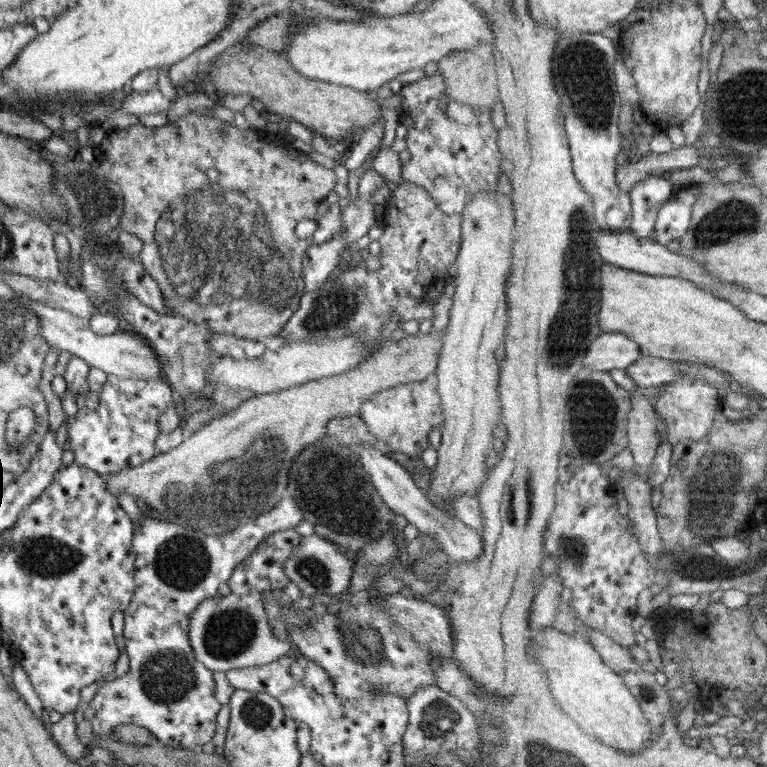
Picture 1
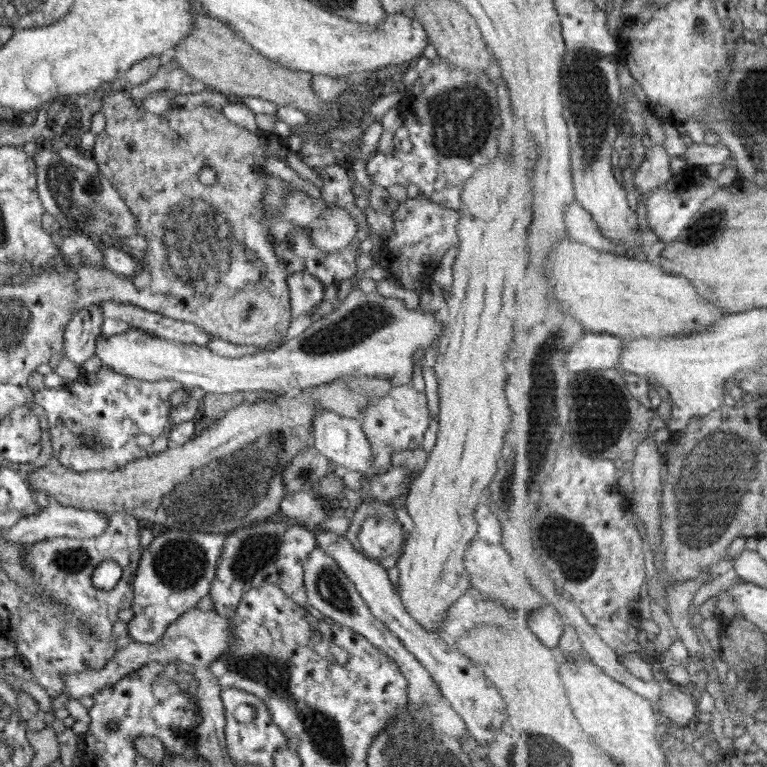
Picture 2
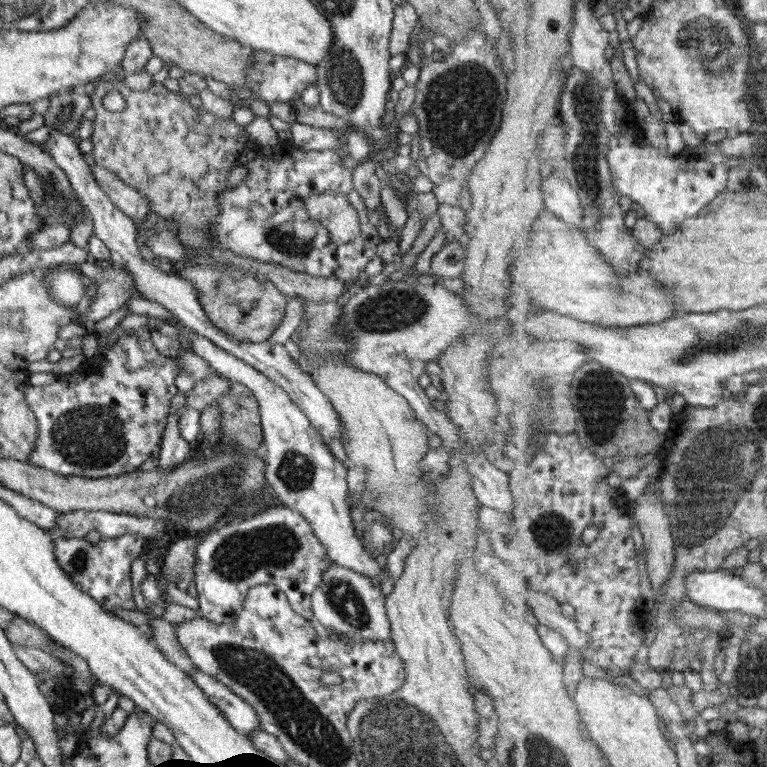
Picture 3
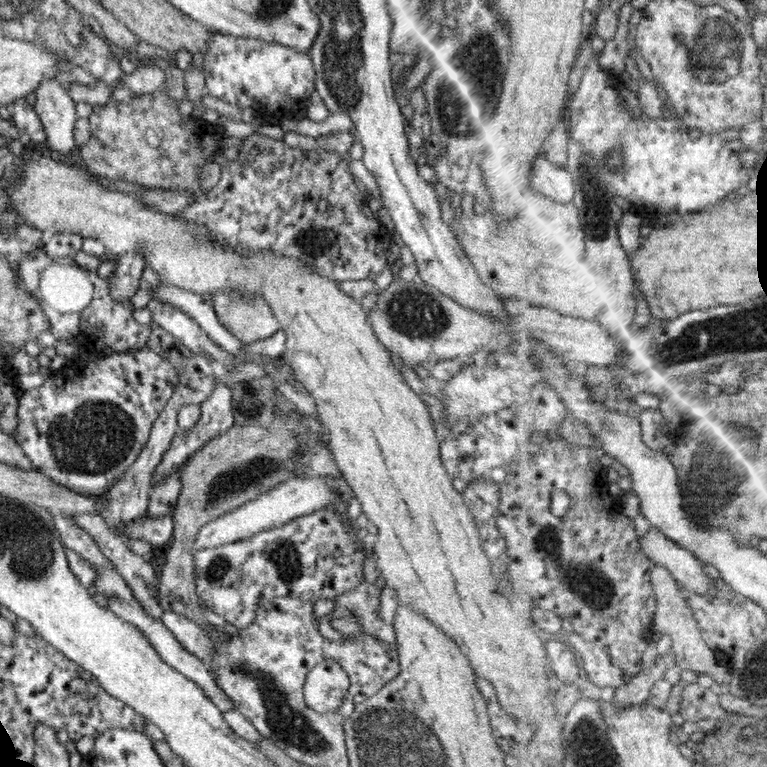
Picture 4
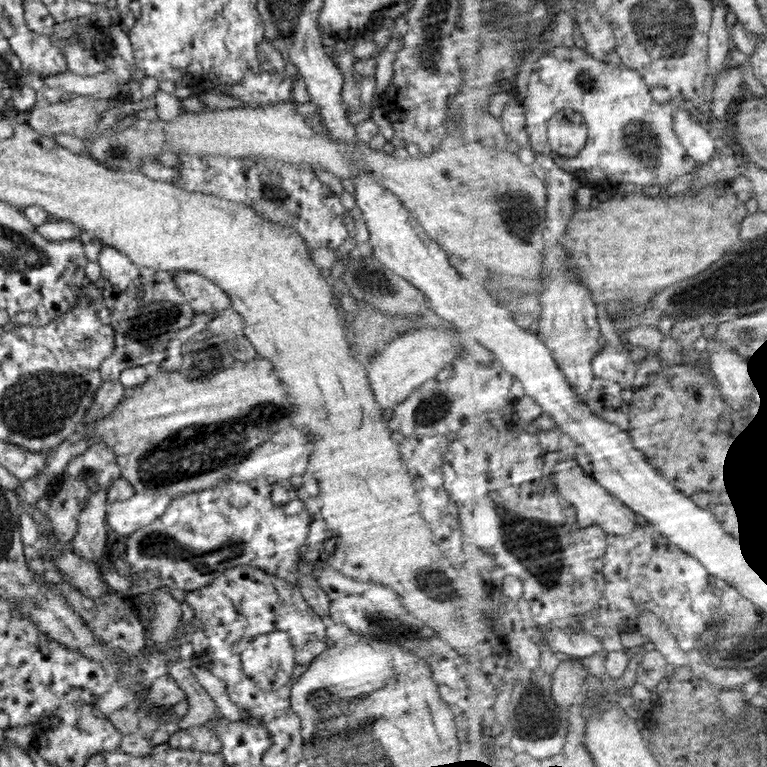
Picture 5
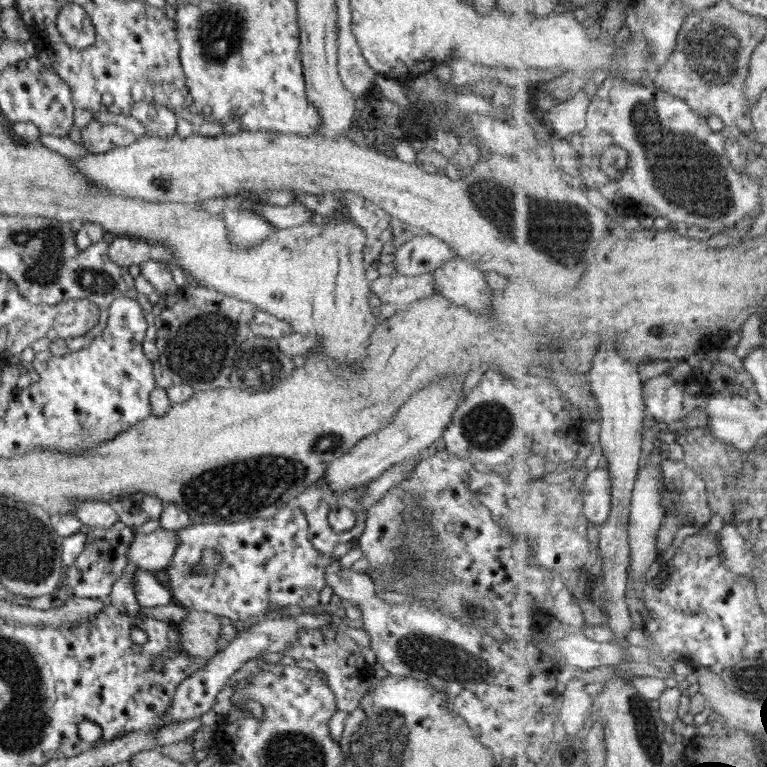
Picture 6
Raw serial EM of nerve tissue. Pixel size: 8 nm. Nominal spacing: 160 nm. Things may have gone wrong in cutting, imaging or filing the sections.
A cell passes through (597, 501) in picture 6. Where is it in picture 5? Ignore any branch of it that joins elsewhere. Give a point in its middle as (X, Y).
(595, 505)

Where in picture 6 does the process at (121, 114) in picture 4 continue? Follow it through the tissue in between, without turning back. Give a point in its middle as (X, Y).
(98, 139)

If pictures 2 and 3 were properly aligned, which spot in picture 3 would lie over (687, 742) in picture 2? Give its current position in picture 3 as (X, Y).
(687, 742)

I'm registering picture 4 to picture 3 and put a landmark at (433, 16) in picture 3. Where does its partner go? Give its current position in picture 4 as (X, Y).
(430, 13)

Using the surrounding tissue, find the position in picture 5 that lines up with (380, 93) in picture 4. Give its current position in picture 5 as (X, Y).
(327, 59)

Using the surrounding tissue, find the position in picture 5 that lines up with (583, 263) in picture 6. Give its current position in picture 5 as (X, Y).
(534, 232)

